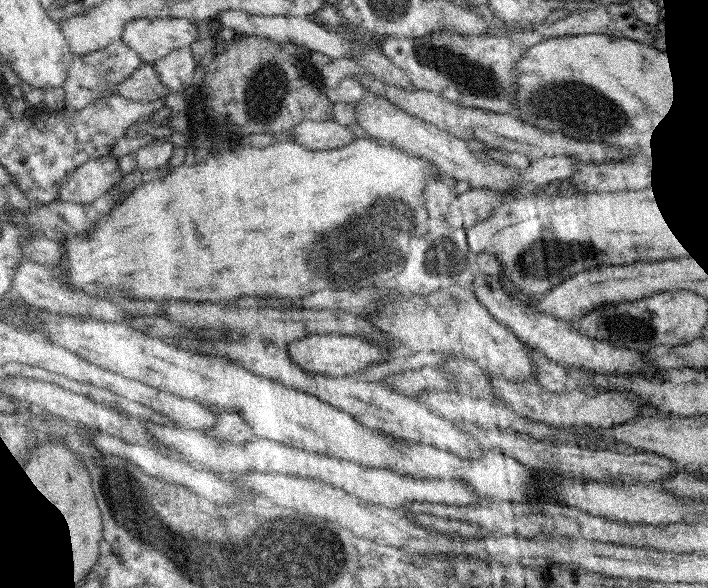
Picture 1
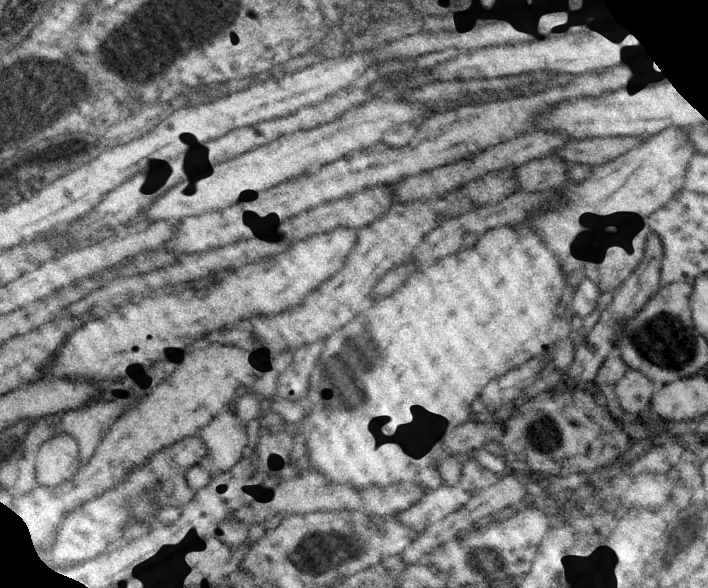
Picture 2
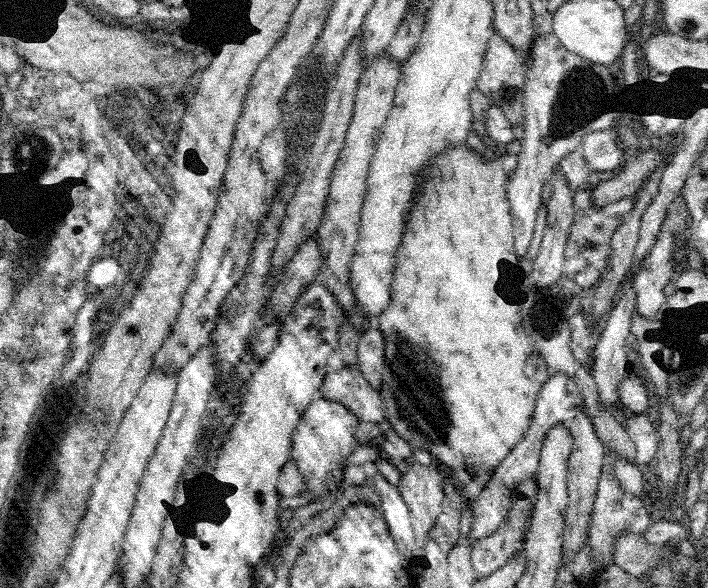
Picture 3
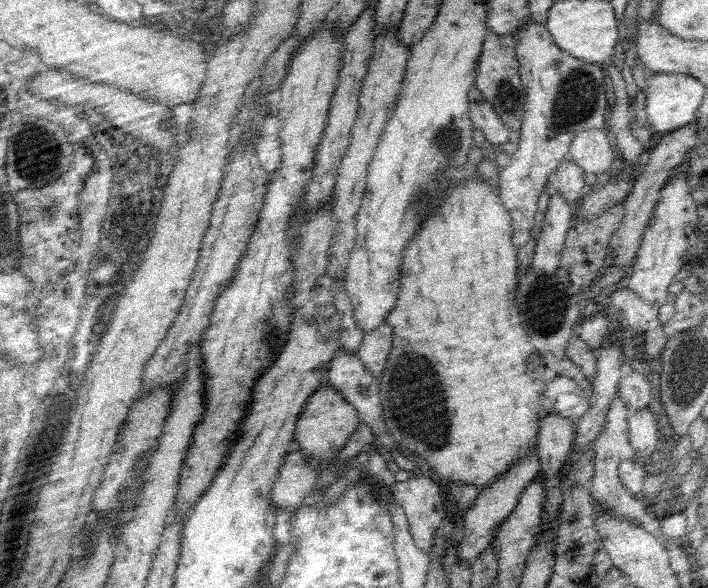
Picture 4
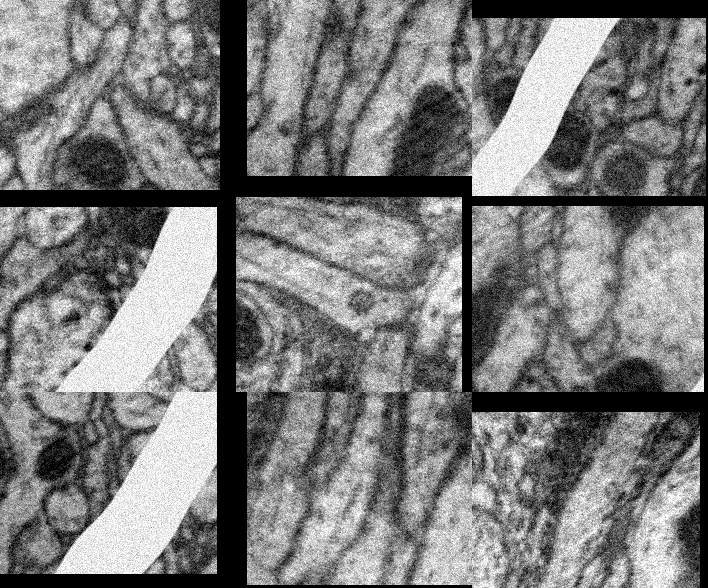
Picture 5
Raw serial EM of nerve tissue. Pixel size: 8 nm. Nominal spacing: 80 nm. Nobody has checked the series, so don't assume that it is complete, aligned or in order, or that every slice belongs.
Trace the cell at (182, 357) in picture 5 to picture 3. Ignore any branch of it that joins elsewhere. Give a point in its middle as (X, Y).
(422, 487)

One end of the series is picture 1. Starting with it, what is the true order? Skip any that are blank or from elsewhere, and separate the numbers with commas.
1, 2, 3, 4, 5

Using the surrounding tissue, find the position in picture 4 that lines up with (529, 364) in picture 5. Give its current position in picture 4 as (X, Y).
(321, 370)

